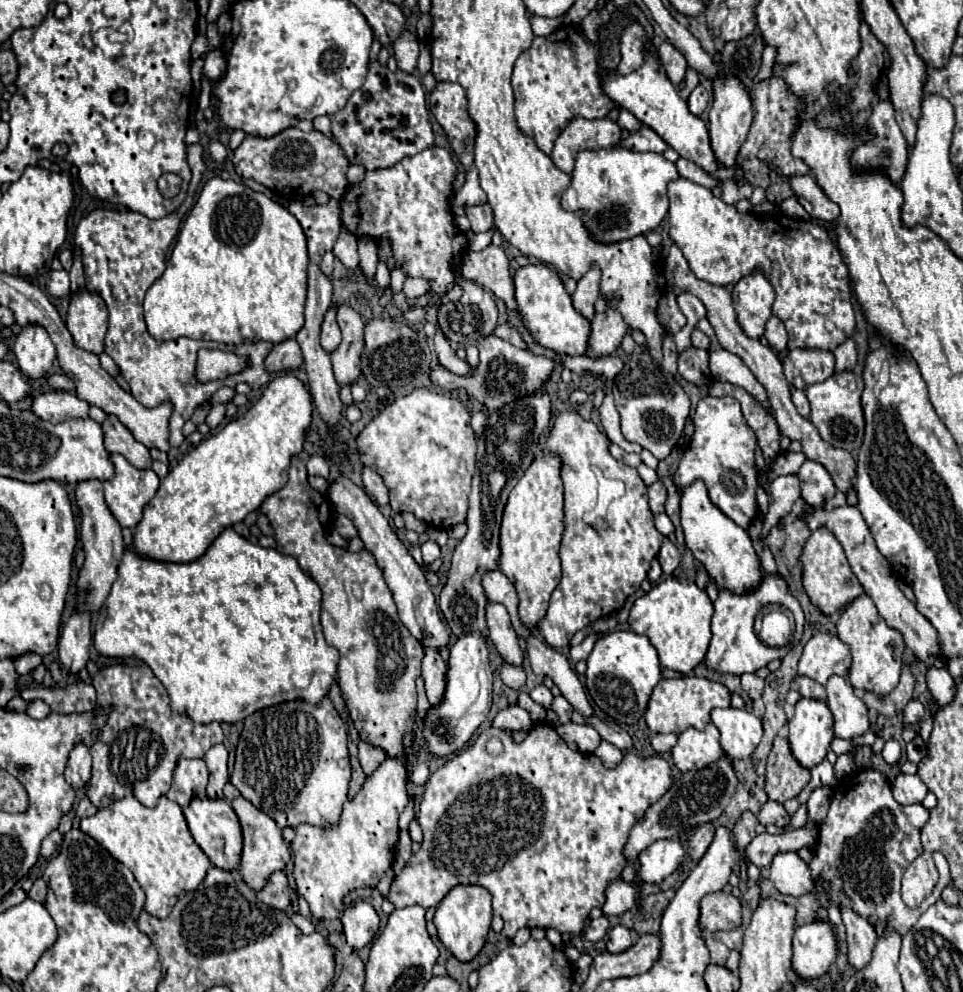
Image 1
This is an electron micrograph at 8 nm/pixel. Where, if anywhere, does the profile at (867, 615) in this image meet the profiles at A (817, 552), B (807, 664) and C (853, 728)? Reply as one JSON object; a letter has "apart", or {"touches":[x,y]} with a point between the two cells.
{"A":{"touches":[851,601]},"B":{"touches":[849,649]},"C":{"touches":[853,686]}}

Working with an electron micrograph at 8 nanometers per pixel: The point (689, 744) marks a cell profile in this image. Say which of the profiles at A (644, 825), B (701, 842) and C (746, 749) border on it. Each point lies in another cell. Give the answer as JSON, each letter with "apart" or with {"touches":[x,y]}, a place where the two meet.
{"A":{"touches":[704,767]},"B":"apart","C":{"touches":[719,737]}}

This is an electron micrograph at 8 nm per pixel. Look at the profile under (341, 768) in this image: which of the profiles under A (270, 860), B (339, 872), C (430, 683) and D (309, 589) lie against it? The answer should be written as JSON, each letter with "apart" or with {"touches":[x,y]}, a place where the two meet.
{"A":{"touches":[261,811]},"B":{"touches":[322,827]},"C":"apart","D":{"touches":[283,702]}}

